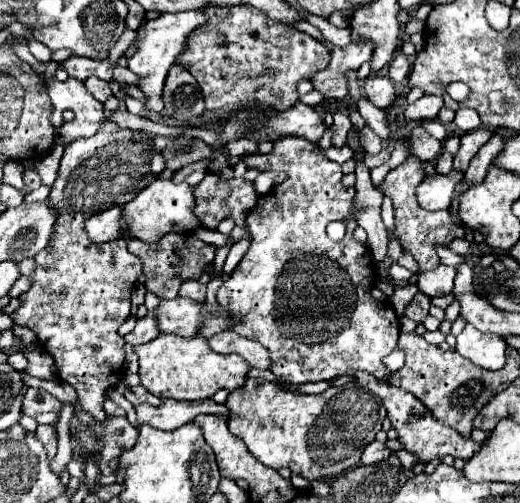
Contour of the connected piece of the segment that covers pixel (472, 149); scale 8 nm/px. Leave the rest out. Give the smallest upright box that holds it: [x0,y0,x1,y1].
[455,129,493,171]

